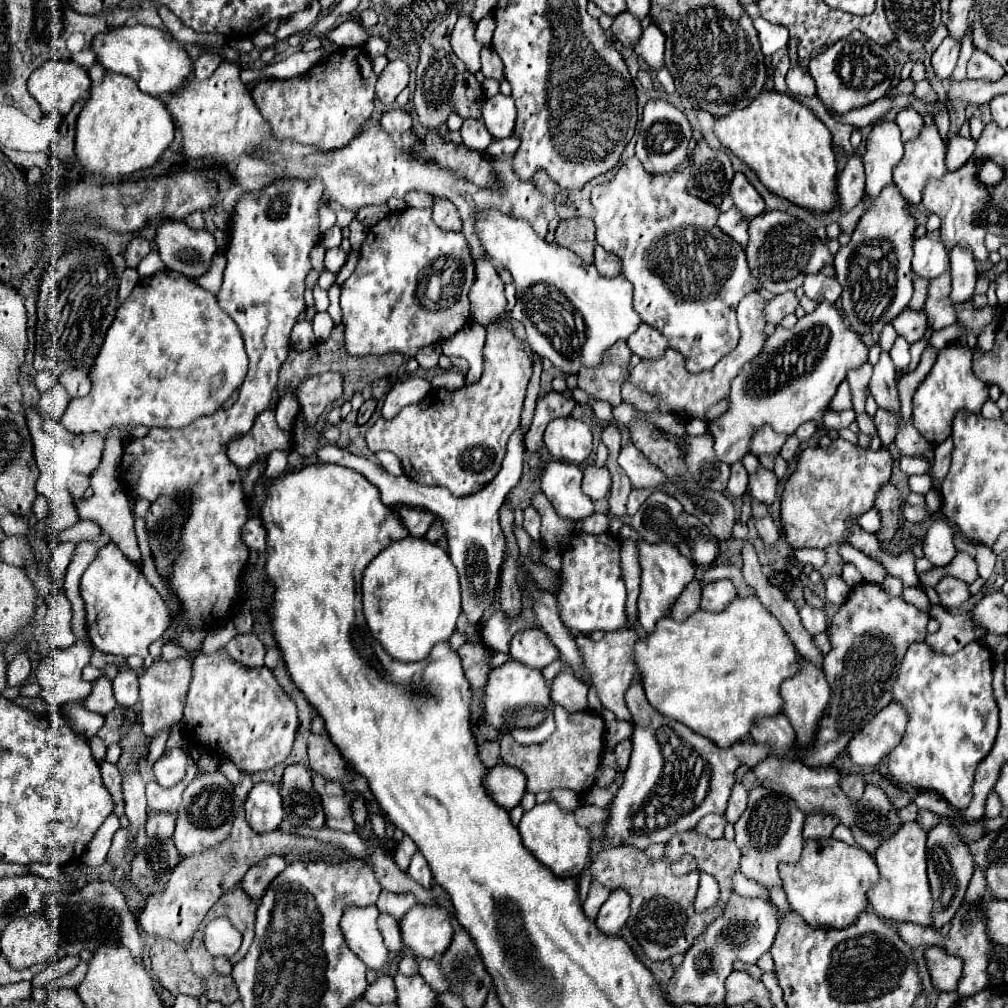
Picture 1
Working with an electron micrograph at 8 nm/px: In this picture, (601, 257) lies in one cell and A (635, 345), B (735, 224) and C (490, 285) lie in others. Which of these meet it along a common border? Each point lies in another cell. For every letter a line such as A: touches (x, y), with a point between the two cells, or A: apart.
A: apart
B: apart
C: apart

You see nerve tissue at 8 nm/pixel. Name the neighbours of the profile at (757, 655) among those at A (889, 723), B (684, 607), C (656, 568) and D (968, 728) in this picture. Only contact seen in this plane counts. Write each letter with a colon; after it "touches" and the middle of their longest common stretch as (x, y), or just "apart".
A: apart
B: touches (686, 619)
C: touches (656, 625)
D: apart

